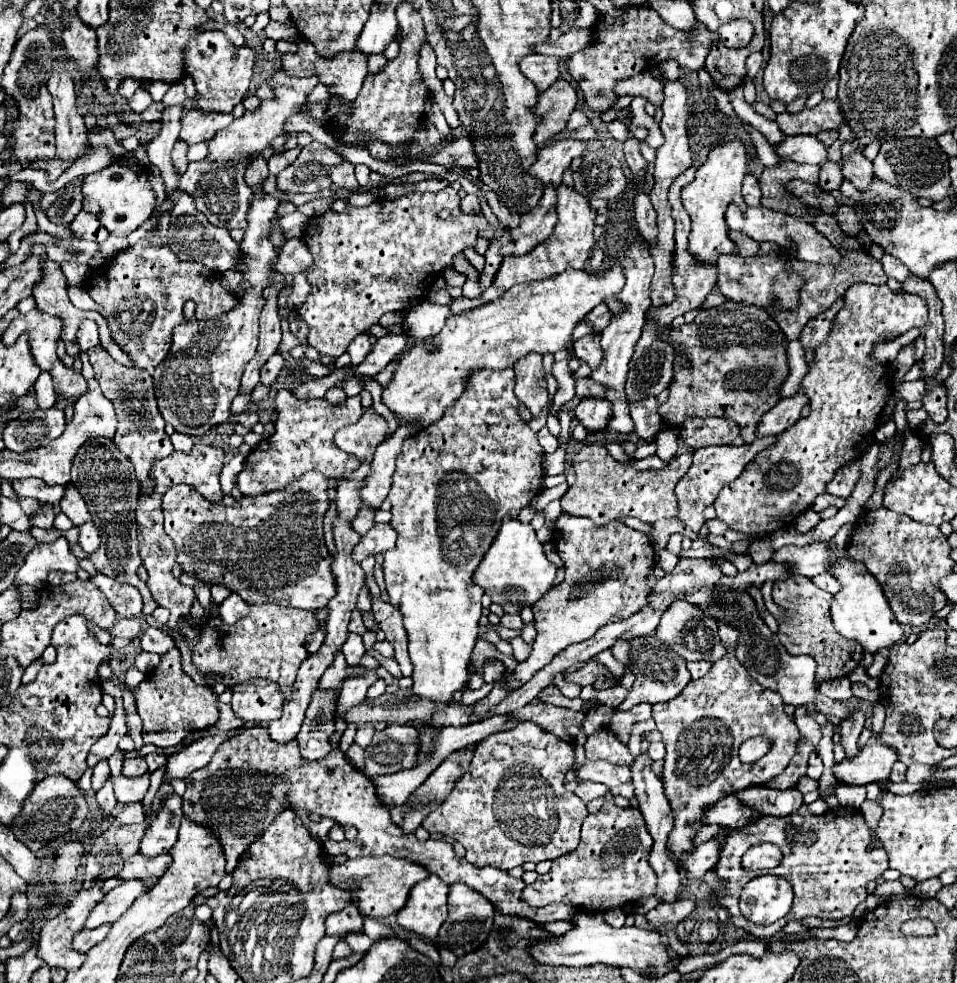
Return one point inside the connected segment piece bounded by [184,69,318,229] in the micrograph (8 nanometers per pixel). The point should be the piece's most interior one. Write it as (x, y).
(217, 183)

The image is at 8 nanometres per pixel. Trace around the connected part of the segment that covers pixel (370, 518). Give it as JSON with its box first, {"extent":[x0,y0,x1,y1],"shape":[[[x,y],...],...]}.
{"extent":[354,509,374,535],"shape":[[[360,509],[358,511],[358,517],[354,521],[354,529],[360,533],[360,535],[366,535],[366,531],[374,525],[374,513],[368,513],[368,509]]]}

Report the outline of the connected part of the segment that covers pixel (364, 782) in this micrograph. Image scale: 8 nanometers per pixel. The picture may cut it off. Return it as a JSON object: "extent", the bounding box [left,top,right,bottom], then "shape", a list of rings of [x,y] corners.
{"extent":[182,733,576,923],"shape":[[[246,733],[236,735],[228,741],[224,741],[218,751],[214,753],[212,761],[200,769],[194,771],[192,775],[188,775],[186,779],[186,793],[182,797],[182,811],[190,821],[202,823],[208,829],[212,829],[216,835],[220,835],[220,843],[226,855],[226,873],[232,873],[240,855],[254,843],[256,835],[264,833],[268,829],[268,825],[284,811],[284,809],[294,809],[298,807],[304,813],[316,813],[320,817],[330,817],[336,823],[352,823],[358,829],[358,837],[356,841],[346,841],[346,845],[341,846],[341,842],[326,840],[323,843],[323,849],[330,856],[346,855],[348,859],[356,859],[356,857],[364,857],[364,855],[372,855],[372,857],[380,857],[380,855],[392,855],[392,857],[402,857],[402,859],[410,859],[418,865],[422,865],[428,873],[436,873],[446,885],[452,885],[456,881],[464,881],[468,887],[476,889],[478,893],[482,893],[496,909],[500,909],[500,913],[504,915],[512,915],[512,917],[524,917],[536,923],[546,923],[546,921],[570,921],[576,915],[576,907],[570,903],[552,903],[546,907],[530,907],[520,899],[520,893],[524,889],[524,881],[522,879],[514,879],[510,877],[506,871],[502,869],[492,869],[492,867],[474,867],[470,865],[464,857],[456,857],[452,855],[452,845],[444,843],[444,841],[418,841],[414,837],[414,833],[404,833],[398,825],[392,823],[390,813],[384,805],[380,805],[380,801],[376,799],[376,789],[372,785],[372,781],[362,773],[356,771],[350,761],[346,759],[346,755],[340,753],[340,749],[328,753],[328,757],[320,759],[320,761],[304,761],[300,757],[300,751],[296,747],[296,743],[288,743],[288,745],[280,745],[270,741],[268,737],[262,737],[262,741],[248,737]]]}

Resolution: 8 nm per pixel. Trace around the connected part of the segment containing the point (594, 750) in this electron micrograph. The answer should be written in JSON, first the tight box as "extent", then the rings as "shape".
{"extent":[586,729,632,765],"shape":[[[600,729],[592,733],[586,741],[586,757],[588,759],[606,759],[614,765],[632,765],[632,755],[624,743],[618,741],[618,737],[612,733],[606,733],[608,729]]]}

